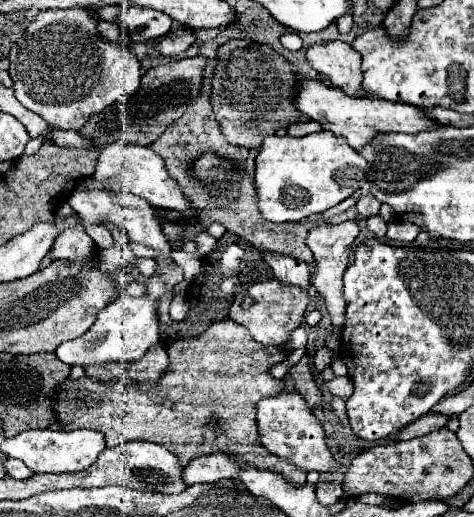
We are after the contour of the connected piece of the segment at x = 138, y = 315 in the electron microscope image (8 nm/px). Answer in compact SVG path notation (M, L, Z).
M150 276L144 278L144 282L148 282L148 296L144 298L122 298L116 302L110 302L108 306L104 306L98 312L96 322L90 326L90 330L86 334L82 334L76 340L68 340L62 342L56 348L56 356L66 362L68 366L80 364L80 366L90 366L90 364L104 364L104 362L112 362L112 360L124 360L124 362L132 362L144 356L144 352L156 344L158 338L158 304L160 298L164 296L166 288L164 282L158 276Z

